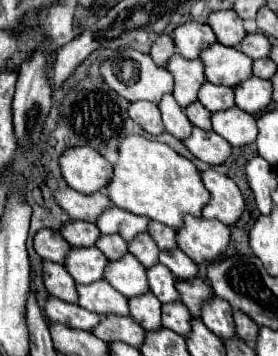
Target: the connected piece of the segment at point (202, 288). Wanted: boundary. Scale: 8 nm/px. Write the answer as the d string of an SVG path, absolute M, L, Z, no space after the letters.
M194 278L194 280L176 280L176 288L182 296L182 302L190 310L194 318L200 318L202 304L214 296L214 290L204 278Z

